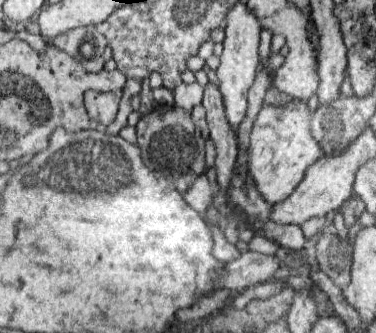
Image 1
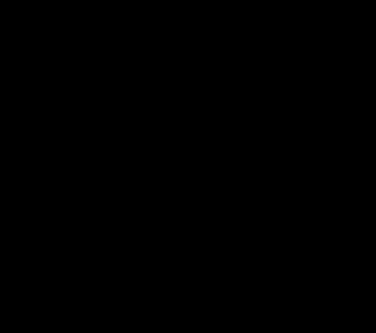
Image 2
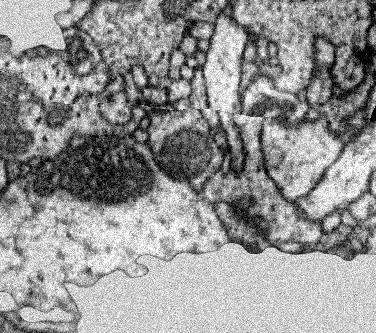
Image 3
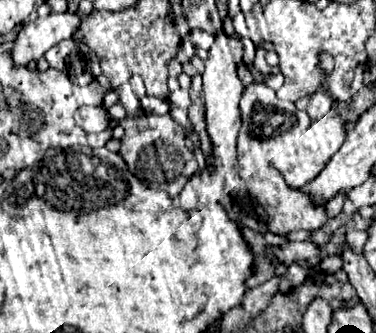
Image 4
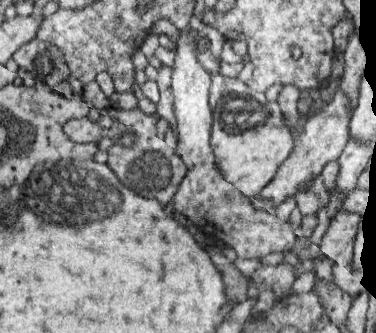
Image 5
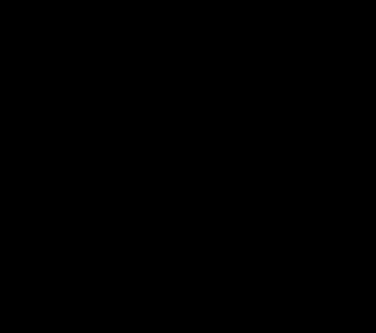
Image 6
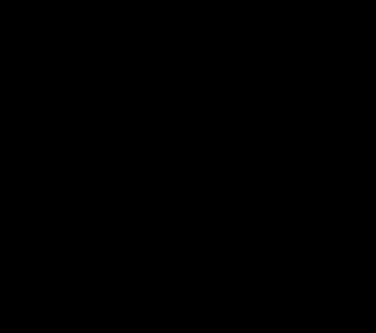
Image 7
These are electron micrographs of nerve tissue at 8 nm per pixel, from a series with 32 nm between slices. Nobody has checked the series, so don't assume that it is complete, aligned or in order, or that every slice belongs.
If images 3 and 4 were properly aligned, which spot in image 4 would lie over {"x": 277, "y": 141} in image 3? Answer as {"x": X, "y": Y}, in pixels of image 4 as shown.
{"x": 250, "y": 150}

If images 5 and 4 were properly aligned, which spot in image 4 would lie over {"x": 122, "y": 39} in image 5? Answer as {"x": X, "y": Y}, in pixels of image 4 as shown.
{"x": 155, "y": 42}

